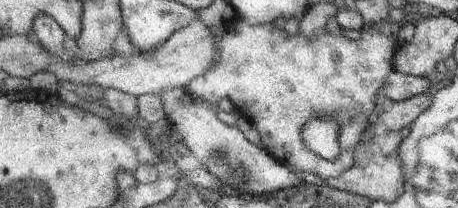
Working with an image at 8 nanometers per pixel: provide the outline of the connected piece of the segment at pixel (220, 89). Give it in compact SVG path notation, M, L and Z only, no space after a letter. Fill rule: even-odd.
M238 17L229 24L225 23L223 30L225 33L222 33L221 37L216 37L220 53L218 64L209 73L194 79L188 85L192 96L202 97L214 107L219 107L219 103L225 98L231 100L235 105L235 110L255 126L263 147L277 160L293 165L298 171L305 171L305 173L317 175L322 180L328 180L338 178L351 168L353 147L367 125L367 116L373 109L377 89L384 84L386 75L393 71L392 55L397 46L395 39L392 40L390 34L375 33L369 27L359 31L360 36L357 40L350 40L341 34L330 34L325 29L316 37L309 39L300 33L289 36L284 30L275 29L275 25L272 24L252 26ZM311 116L316 118L329 116L338 121L340 154L335 161L324 160L306 146L302 129Z

